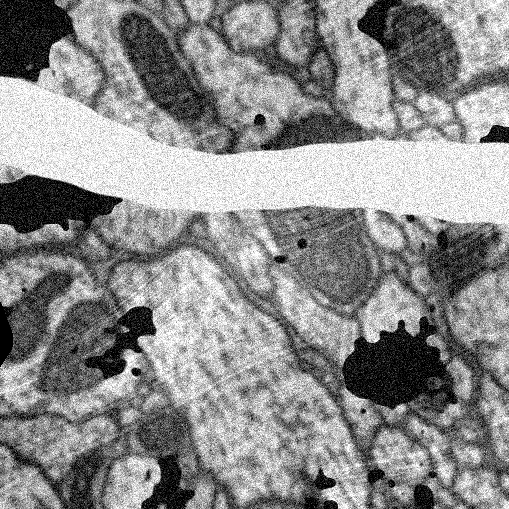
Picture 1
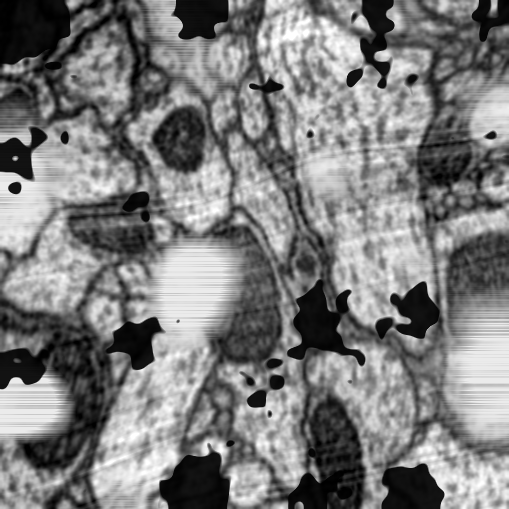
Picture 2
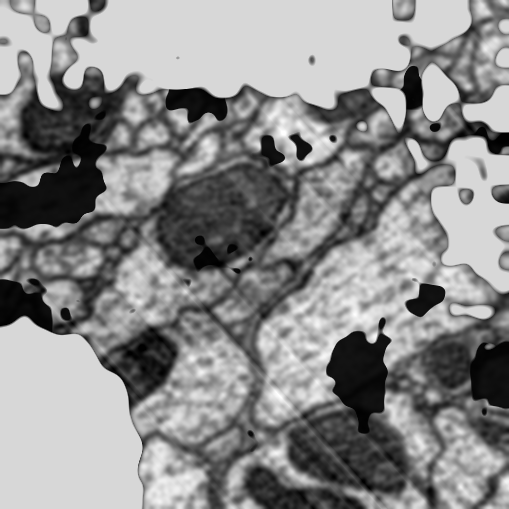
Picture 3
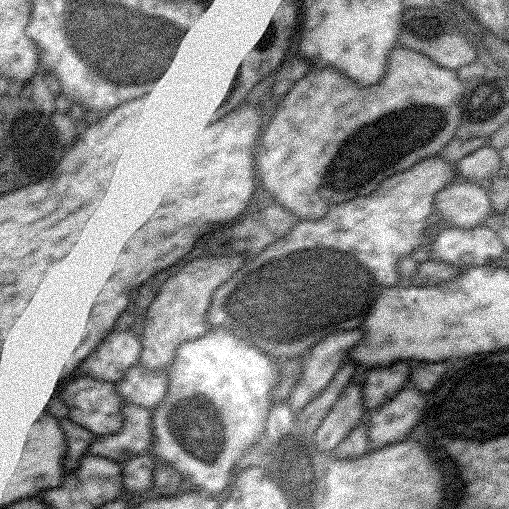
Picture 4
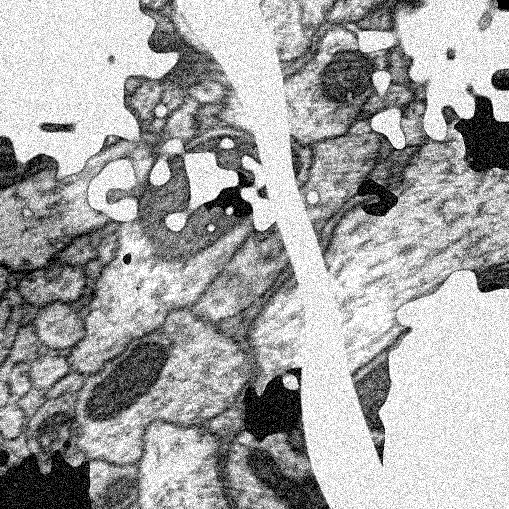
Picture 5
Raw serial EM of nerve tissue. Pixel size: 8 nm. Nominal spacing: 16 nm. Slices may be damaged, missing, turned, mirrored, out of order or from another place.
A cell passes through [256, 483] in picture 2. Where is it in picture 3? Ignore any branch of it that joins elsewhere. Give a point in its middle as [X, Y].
[60, 301]

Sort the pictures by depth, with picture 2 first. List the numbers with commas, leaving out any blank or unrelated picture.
2, 4, 5, 1, 3

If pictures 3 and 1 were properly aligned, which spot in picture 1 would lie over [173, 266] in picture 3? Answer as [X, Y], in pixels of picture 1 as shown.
[281, 124]

